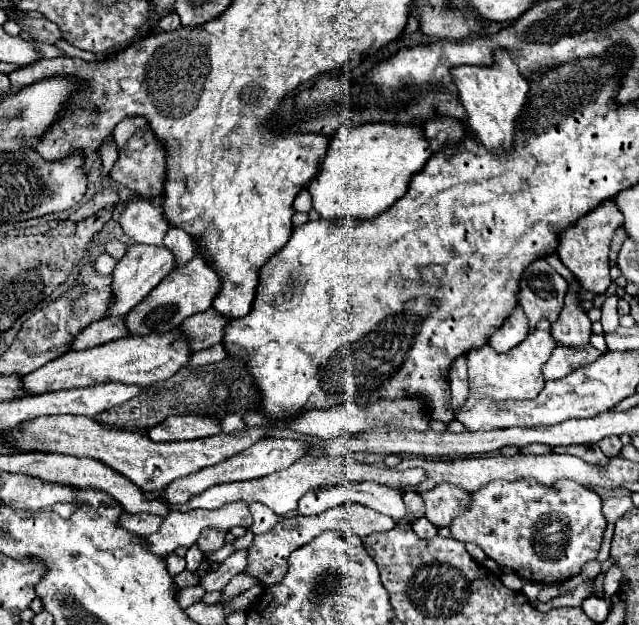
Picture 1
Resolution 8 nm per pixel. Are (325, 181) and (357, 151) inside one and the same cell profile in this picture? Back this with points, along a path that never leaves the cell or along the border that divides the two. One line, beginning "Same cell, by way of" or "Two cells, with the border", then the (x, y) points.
Same cell, by way of (349, 175)

